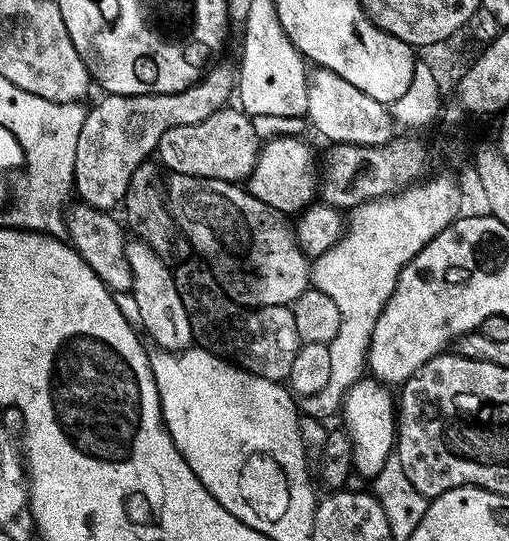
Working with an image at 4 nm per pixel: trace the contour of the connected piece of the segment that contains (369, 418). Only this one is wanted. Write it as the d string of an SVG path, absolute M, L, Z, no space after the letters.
M372 377L362 378L360 383L349 391L343 404L345 411L345 424L343 430L353 442L353 466L356 474L366 475L369 481L376 479L379 473L394 458L397 450L397 416L398 404L388 386L377 382Z

